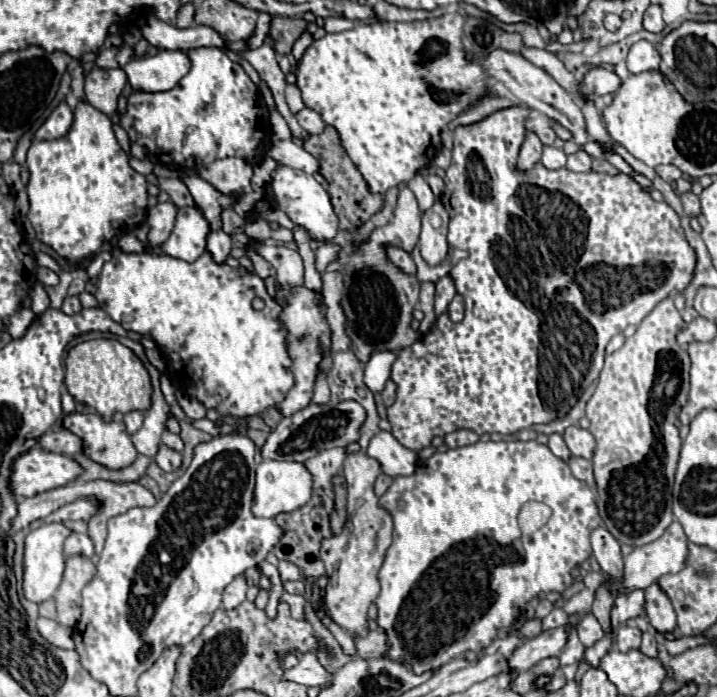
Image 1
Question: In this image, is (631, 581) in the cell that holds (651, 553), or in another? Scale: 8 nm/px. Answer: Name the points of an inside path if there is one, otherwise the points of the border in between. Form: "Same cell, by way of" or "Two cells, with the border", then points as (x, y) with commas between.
Same cell, by way of (642, 578)

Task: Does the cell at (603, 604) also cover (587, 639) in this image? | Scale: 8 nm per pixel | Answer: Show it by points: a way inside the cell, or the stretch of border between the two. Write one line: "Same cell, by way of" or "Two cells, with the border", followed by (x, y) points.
Two cells, with the border (590, 614), (593, 614), (597, 618), (597, 621), (599, 621), (601, 627), (603, 628), (603, 631), (606, 634)

